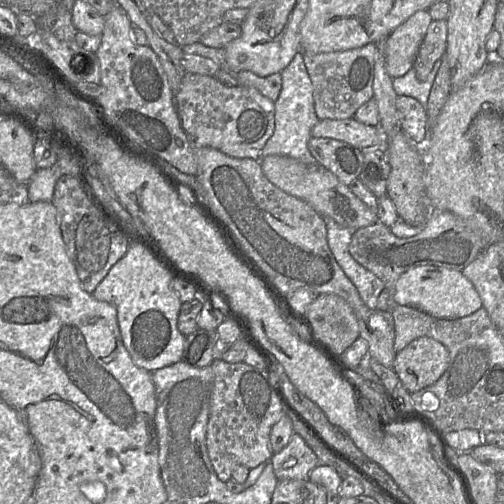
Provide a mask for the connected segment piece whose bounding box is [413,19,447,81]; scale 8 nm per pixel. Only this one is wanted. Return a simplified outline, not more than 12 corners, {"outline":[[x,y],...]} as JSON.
{"outline":[[446,19],[432,20],[413,68],[426,79],[447,45]]}

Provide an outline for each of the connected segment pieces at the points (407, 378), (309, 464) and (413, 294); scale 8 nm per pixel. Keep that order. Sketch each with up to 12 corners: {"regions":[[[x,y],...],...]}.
{"regions":[[[423,336],[392,369],[412,394],[436,383],[449,351]],[[297,433],[270,462],[279,481],[308,479],[317,455]],[[432,265],[403,273],[396,305],[446,320],[483,306],[461,271]]]}

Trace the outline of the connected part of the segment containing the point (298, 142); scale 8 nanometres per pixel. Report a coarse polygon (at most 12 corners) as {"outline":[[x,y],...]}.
{"outline":[[302,52],[281,72],[275,131],[261,159],[314,164],[308,143],[319,121]]}

